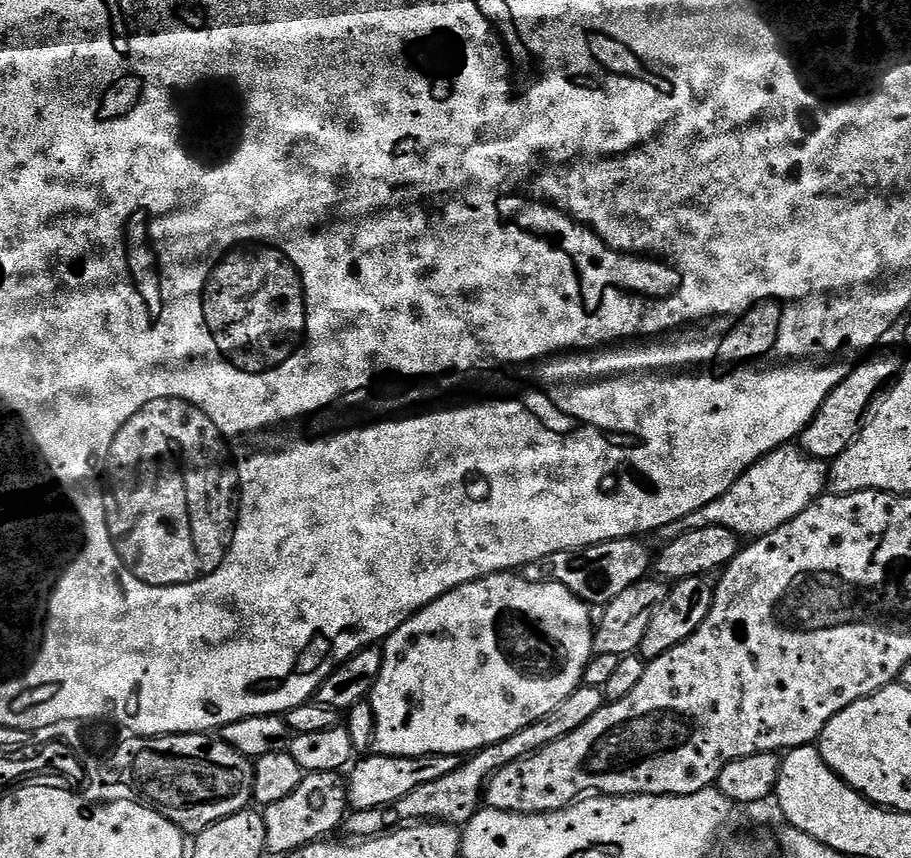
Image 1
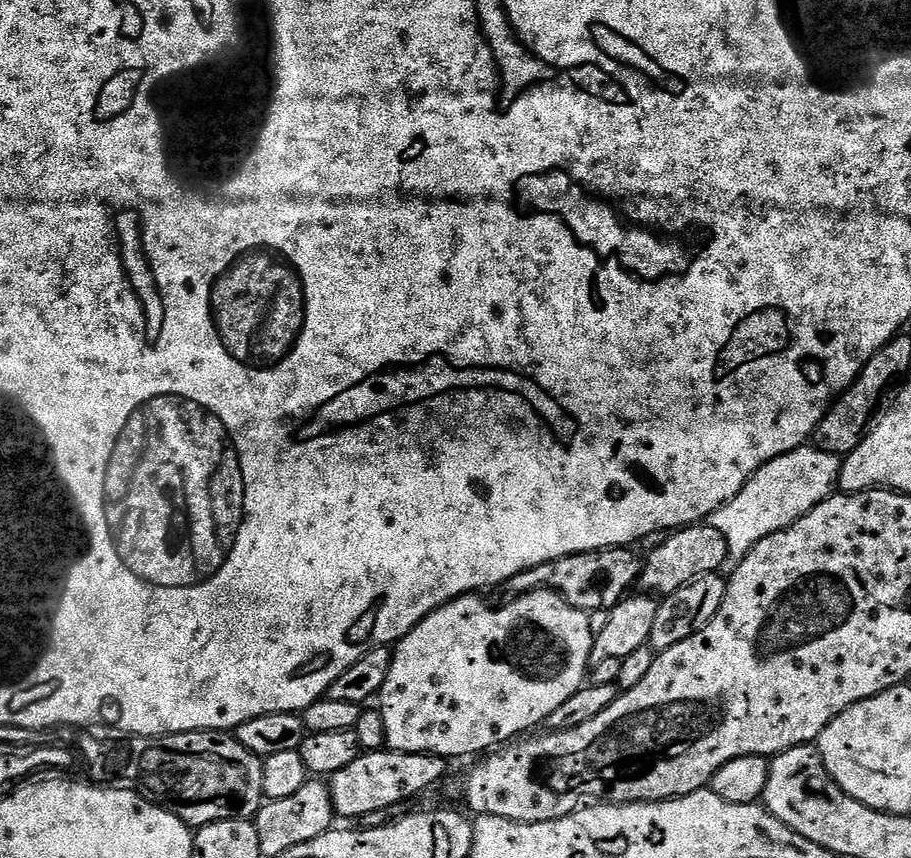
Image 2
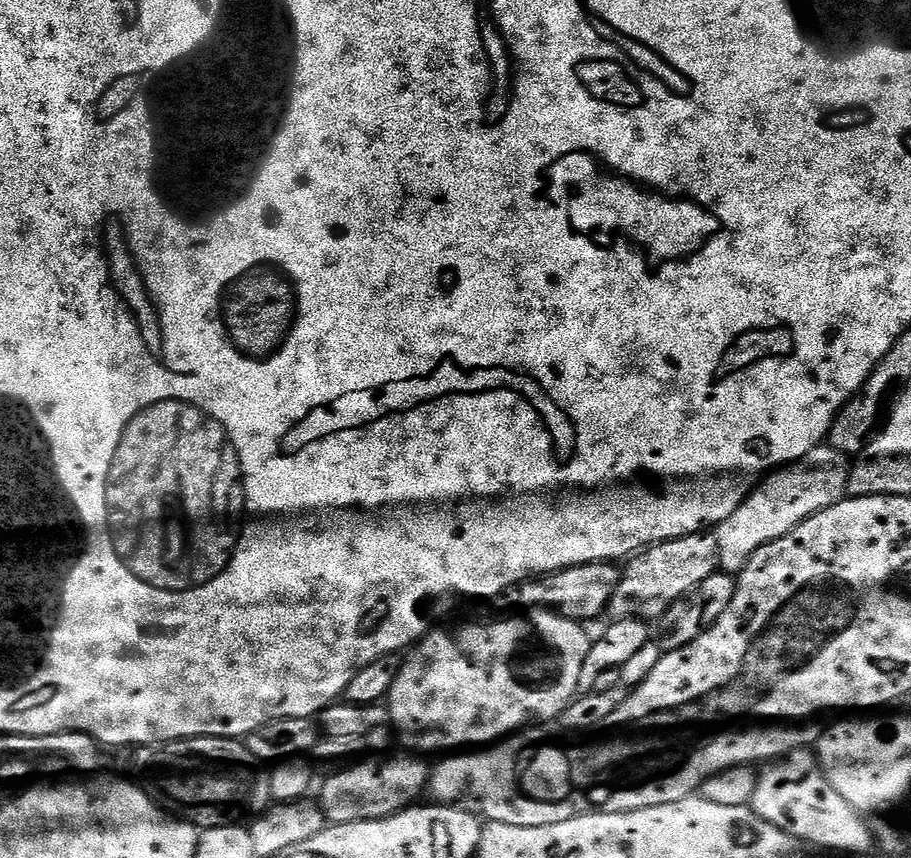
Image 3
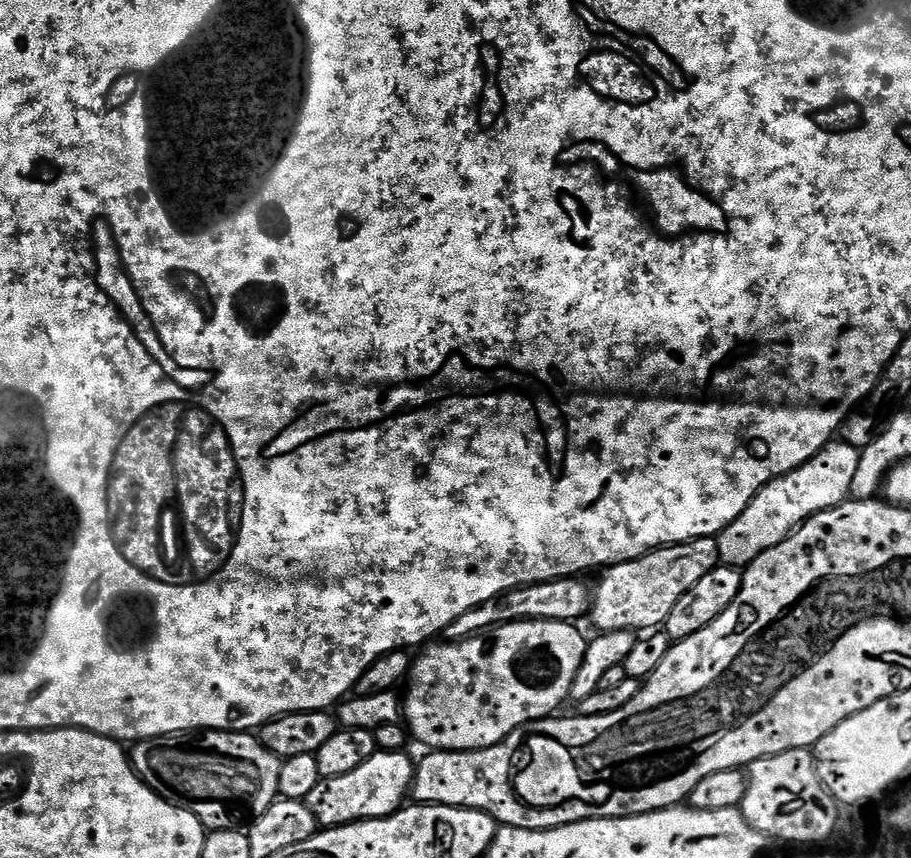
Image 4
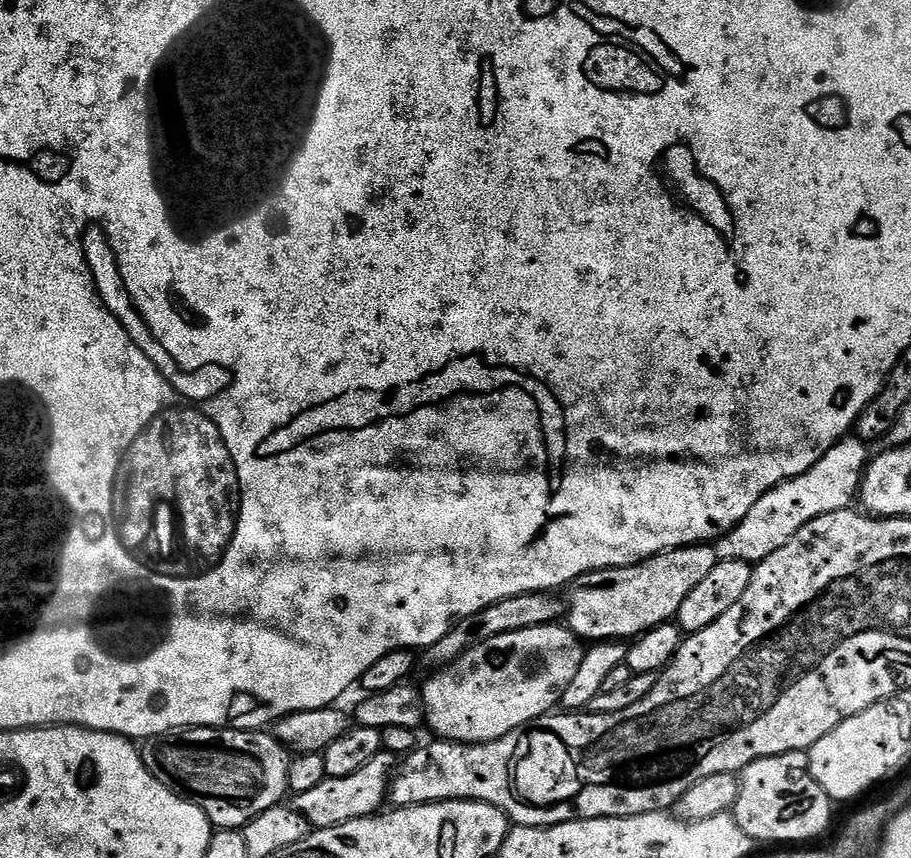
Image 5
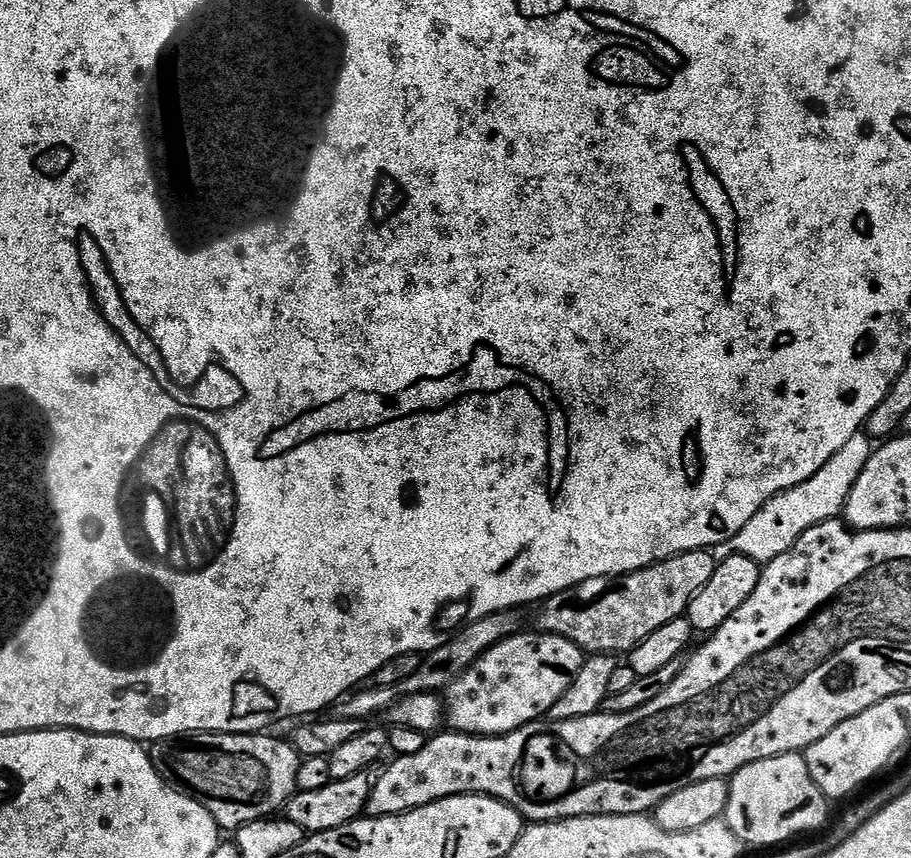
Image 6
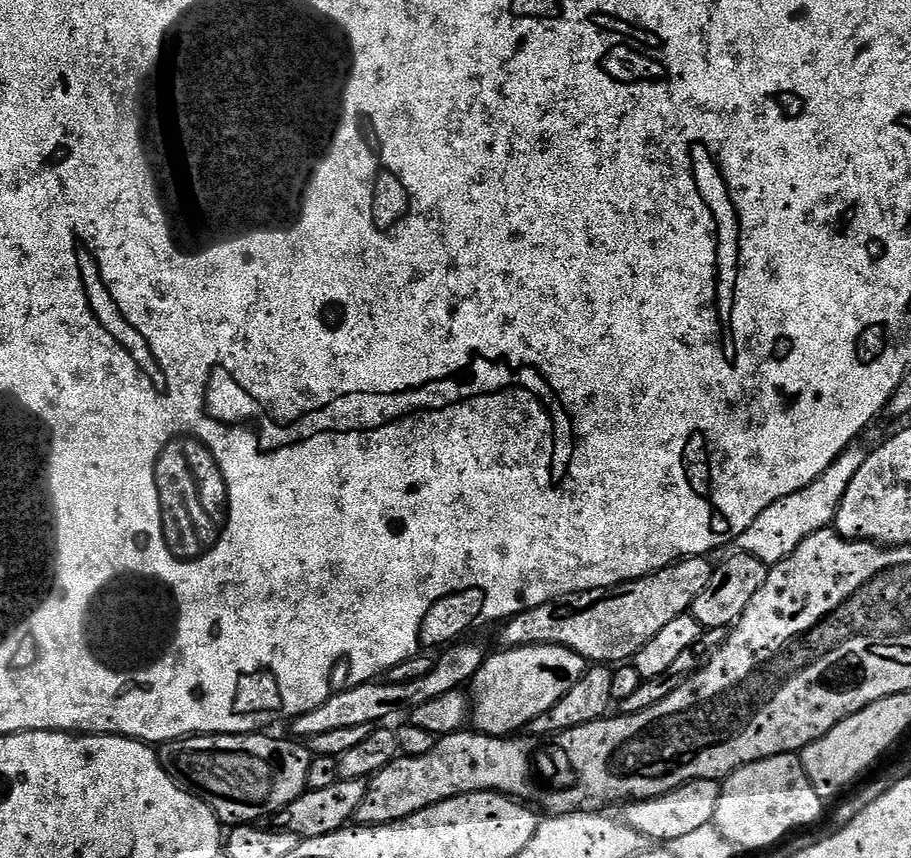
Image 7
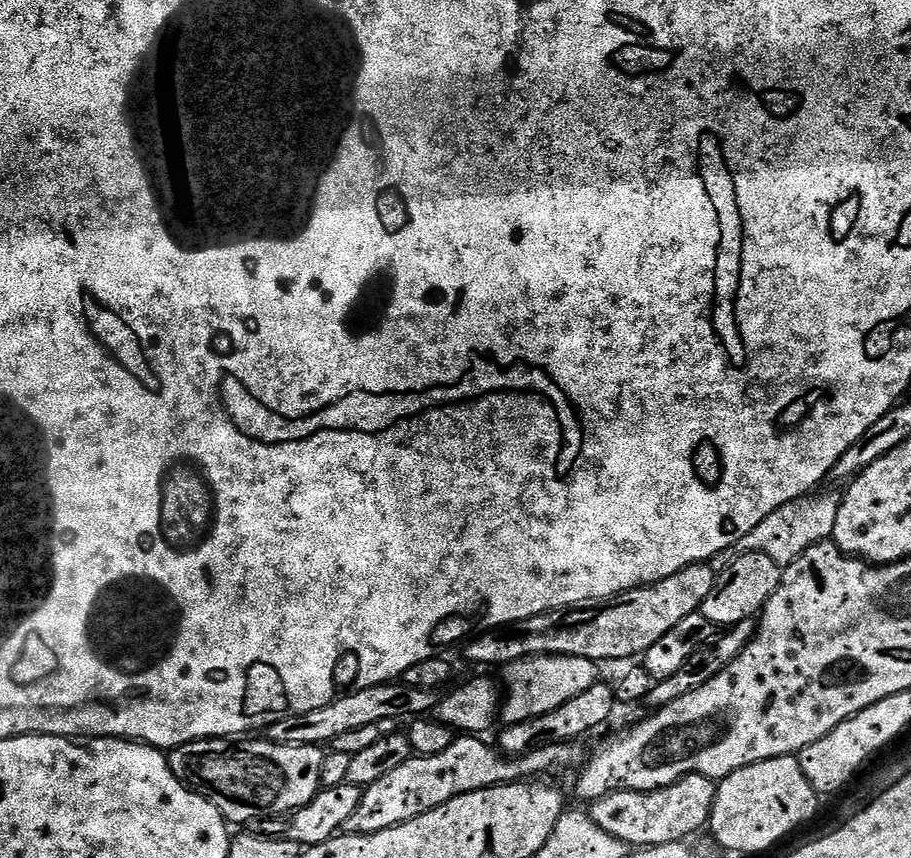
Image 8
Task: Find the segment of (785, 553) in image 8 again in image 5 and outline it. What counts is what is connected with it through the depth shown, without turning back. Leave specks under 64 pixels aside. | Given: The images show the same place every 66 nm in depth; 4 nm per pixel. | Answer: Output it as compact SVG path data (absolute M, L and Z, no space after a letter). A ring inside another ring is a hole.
M849 434L839 440L806 474L798 474L798 478L790 478L777 488L771 488L758 502L754 502L750 514L742 518L726 535L715 541L716 555L722 560L746 562L758 565L774 550L782 550L806 522L814 522L814 518L822 518L822 514L834 514L843 508L852 508L860 494L860 483L864 481L864 470L870 463L869 445Z

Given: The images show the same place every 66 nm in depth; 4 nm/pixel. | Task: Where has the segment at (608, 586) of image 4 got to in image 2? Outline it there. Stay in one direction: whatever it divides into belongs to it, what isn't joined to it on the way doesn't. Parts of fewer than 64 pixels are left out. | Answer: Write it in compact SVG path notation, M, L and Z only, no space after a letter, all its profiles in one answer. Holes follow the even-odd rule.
M703 523L673 531L661 540L664 541L649 554L648 560L646 556L643 561L638 581L641 593L663 598L674 594L674 590L691 584L693 580L701 580L706 574L719 573L720 567L728 564L728 547L722 534Z

